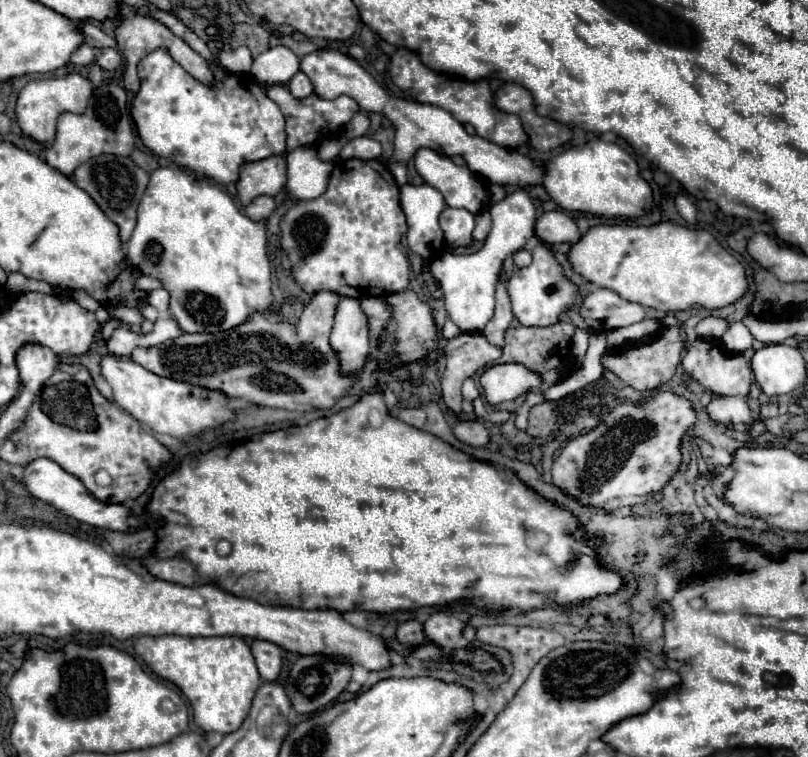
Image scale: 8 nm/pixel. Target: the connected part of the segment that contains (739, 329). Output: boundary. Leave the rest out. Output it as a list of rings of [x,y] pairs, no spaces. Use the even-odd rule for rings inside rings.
[[[732,322],[728,332],[722,336],[722,346],[734,354],[746,352],[748,348],[752,348],[752,344],[754,344],[754,338],[742,322]]]

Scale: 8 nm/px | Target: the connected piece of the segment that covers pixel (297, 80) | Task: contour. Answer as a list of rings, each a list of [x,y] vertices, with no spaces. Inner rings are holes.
[[[298,72],[288,82],[288,90],[290,90],[290,94],[294,98],[306,98],[308,94],[312,94],[312,84],[310,84],[310,80],[308,80],[308,76],[304,72]]]

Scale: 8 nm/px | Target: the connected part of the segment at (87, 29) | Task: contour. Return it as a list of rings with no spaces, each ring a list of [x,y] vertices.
[[[84,22],[82,24],[82,32],[86,36],[86,44],[90,44],[90,46],[98,46],[98,48],[116,46],[116,40],[112,36],[108,36],[104,30],[100,30],[98,26],[94,26],[94,24]]]

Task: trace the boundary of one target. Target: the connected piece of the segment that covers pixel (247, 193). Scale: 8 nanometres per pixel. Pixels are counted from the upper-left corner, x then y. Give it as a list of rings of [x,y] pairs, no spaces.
[[[270,156],[266,160],[248,162],[240,170],[238,194],[242,206],[248,206],[256,196],[276,196],[286,186],[286,160],[282,156]]]

